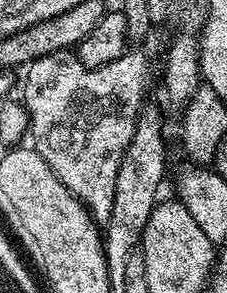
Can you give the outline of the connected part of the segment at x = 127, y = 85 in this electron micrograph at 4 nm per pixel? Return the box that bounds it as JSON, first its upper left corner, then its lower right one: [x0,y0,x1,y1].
[20,51,150,226]

